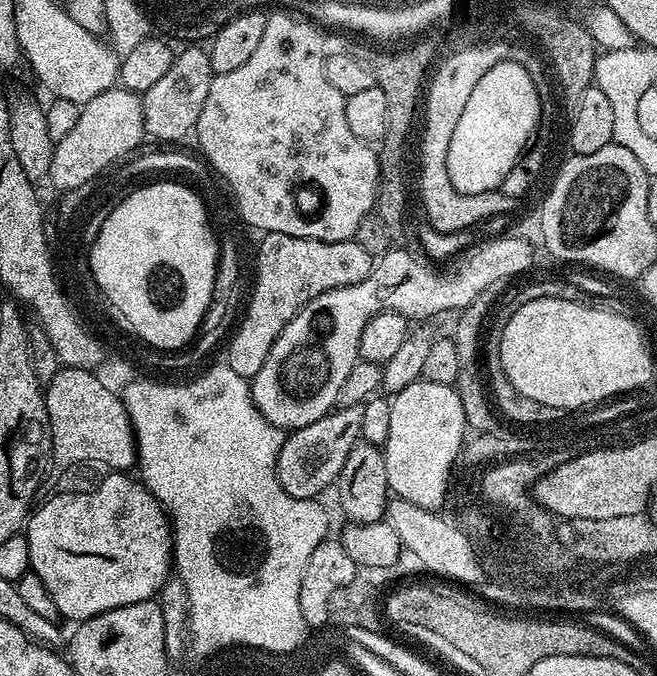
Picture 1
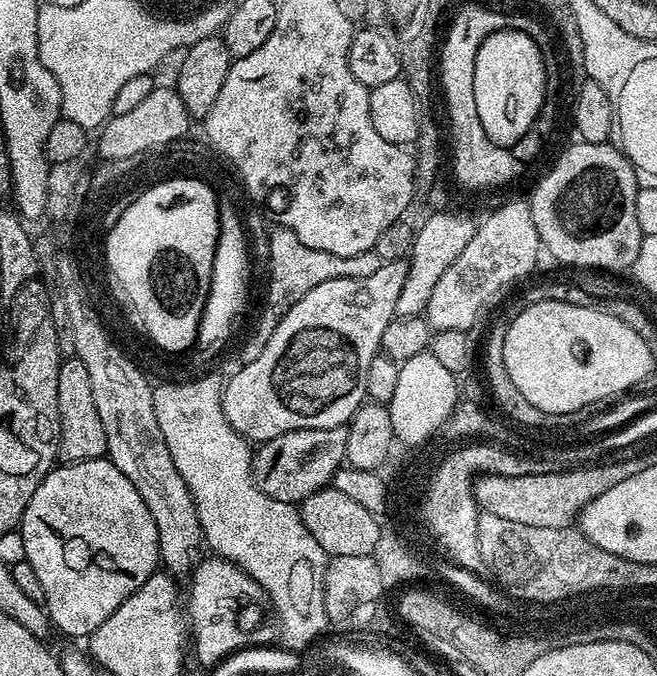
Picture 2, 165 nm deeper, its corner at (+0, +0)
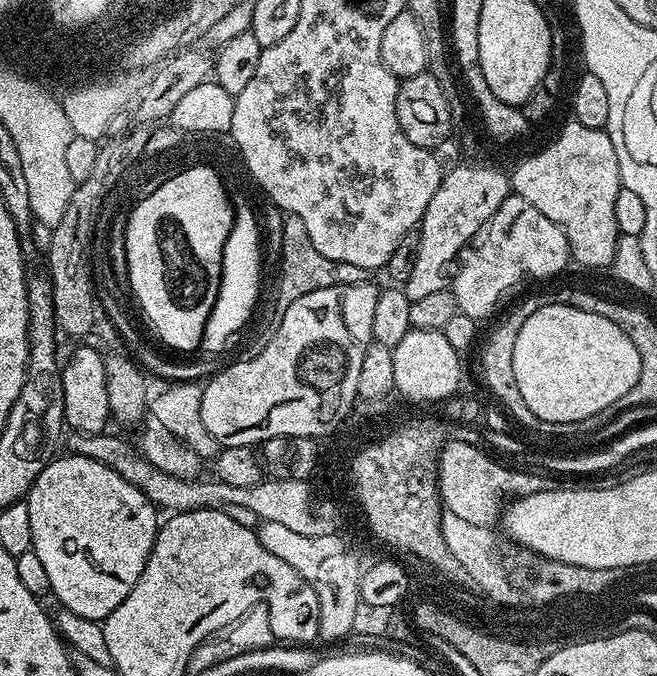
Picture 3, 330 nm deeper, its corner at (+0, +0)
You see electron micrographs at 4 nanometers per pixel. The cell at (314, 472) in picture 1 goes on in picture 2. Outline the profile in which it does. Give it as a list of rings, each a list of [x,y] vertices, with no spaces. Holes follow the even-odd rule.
[[[347,427],[303,428],[263,441],[252,458],[252,475],[256,485],[275,501],[299,505],[310,494],[331,483],[345,461],[347,437]]]

